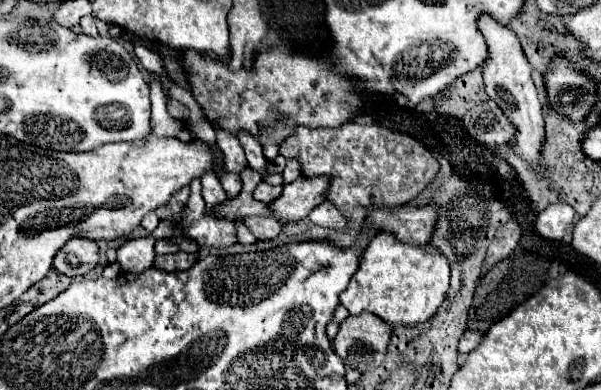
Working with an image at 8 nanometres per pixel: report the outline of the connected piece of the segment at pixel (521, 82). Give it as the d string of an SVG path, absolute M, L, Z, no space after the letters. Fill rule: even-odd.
M482 17L480 19L480 29L482 35L488 43L488 61L484 65L484 87L488 97L504 111L504 115L510 119L514 125L516 133L514 139L510 141L514 153L534 171L536 177L548 179L550 169L542 161L542 145L546 141L546 131L544 131L544 117L542 117L542 101L538 95L538 89L530 77L530 65L520 49L518 37L510 27L498 25L492 17Z

